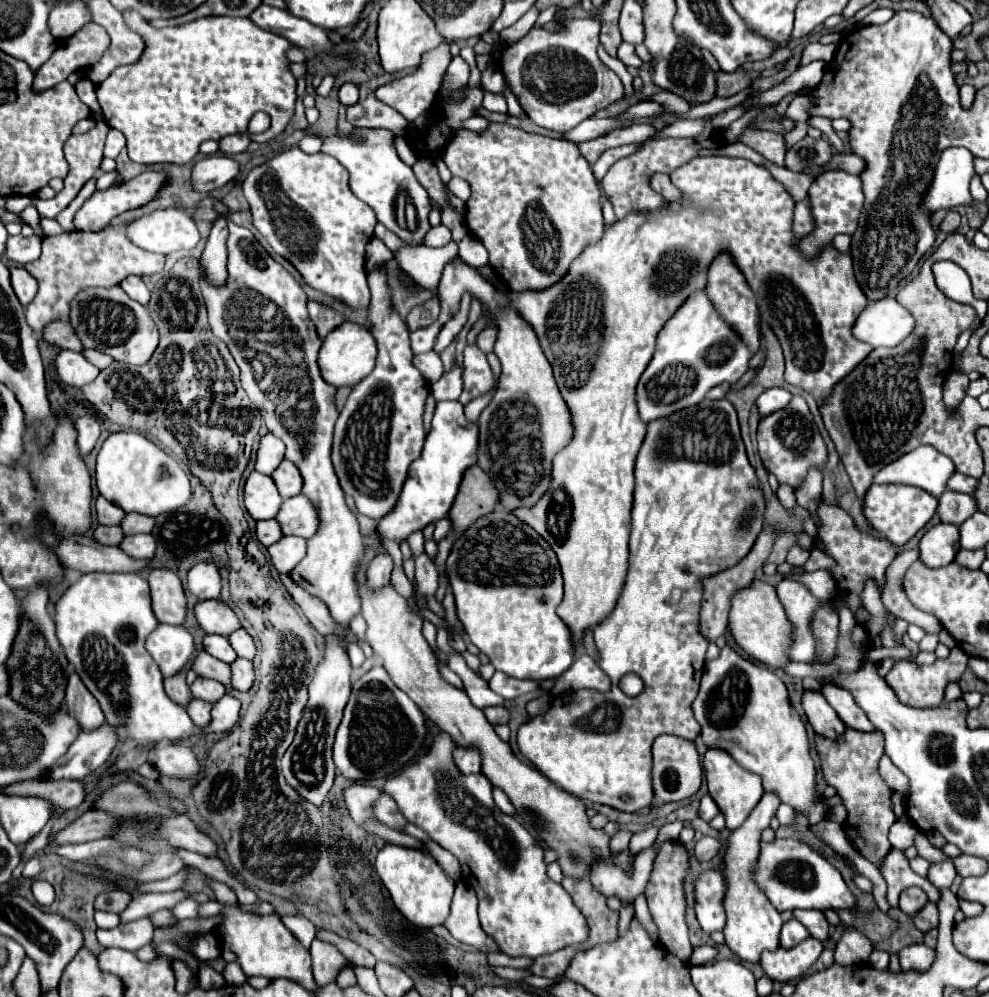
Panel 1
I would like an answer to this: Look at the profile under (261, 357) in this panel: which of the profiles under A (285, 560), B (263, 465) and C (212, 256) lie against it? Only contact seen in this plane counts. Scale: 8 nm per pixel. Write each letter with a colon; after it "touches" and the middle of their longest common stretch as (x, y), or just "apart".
A: touches (301, 558)
B: touches (280, 440)
C: touches (226, 264)

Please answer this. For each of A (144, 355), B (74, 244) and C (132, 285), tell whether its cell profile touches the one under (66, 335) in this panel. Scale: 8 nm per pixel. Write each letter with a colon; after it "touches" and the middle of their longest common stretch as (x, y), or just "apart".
A: touches (75, 334)
B: touches (50, 321)
C: apart

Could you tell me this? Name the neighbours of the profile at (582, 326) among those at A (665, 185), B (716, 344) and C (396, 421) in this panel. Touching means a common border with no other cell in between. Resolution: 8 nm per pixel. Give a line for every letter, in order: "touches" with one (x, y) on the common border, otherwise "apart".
A: touches (676, 188)
B: touches (653, 354)
C: touches (410, 344)

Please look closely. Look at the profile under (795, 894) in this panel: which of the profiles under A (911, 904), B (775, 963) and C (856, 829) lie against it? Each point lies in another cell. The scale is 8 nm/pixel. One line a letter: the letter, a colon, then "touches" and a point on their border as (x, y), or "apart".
A: apart
B: apart
C: apart

